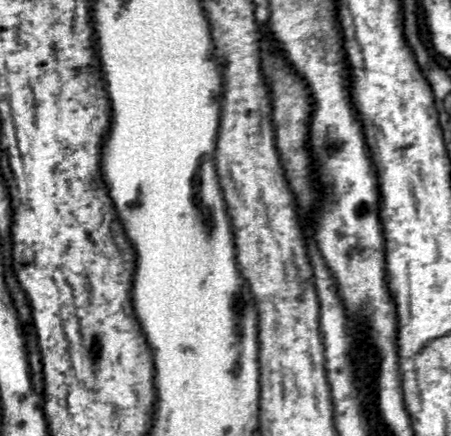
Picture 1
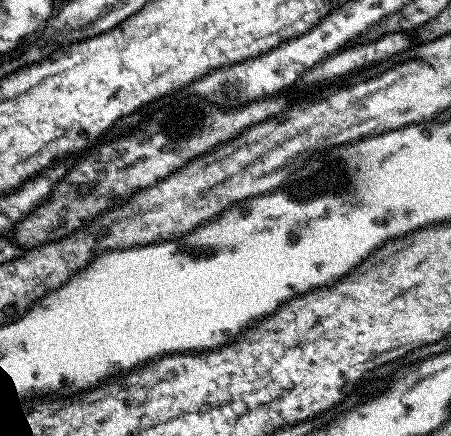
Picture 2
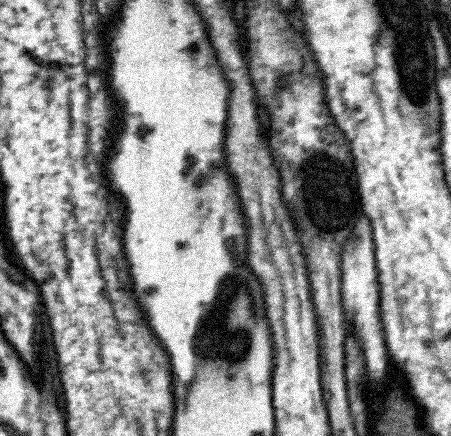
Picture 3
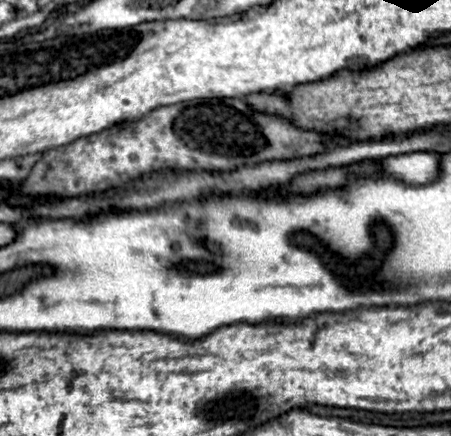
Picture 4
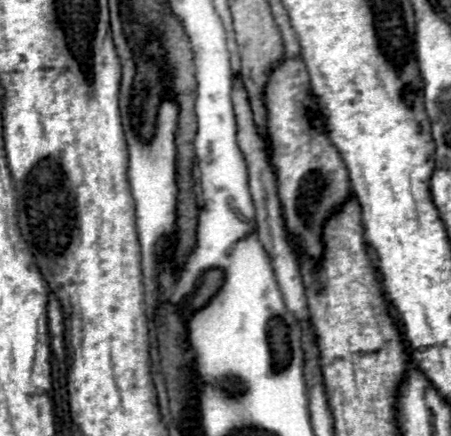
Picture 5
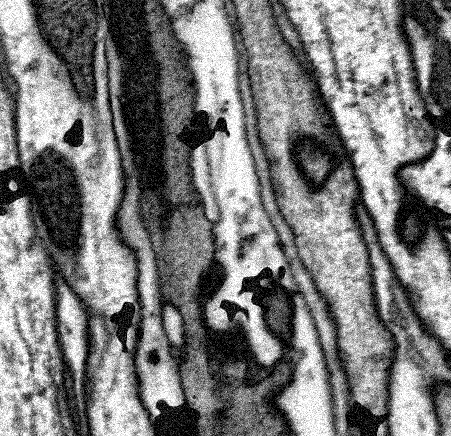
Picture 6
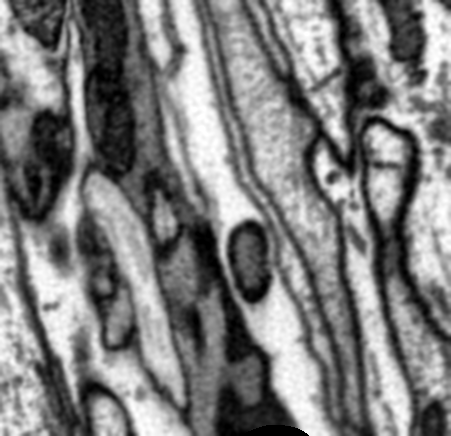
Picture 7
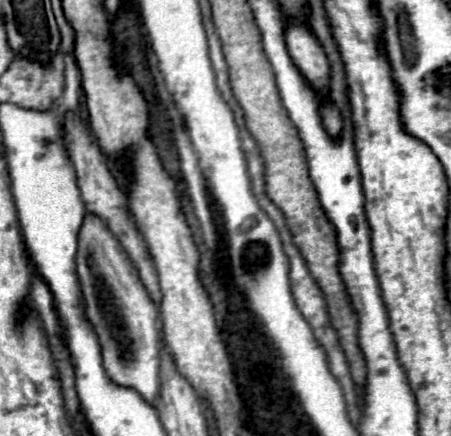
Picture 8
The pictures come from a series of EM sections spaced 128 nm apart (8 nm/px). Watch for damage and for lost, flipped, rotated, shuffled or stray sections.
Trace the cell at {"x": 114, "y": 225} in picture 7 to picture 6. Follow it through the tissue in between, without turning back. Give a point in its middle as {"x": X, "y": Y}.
{"x": 173, "y": 324}

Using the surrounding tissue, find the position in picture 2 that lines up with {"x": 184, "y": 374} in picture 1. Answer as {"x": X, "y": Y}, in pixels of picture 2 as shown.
{"x": 389, "y": 212}

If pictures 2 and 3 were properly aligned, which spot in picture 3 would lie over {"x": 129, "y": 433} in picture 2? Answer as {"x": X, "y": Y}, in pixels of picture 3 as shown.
{"x": 43, "y": 60}

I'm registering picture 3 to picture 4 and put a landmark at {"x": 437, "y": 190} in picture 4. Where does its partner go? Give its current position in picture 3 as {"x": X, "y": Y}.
{"x": 276, "y": 415}

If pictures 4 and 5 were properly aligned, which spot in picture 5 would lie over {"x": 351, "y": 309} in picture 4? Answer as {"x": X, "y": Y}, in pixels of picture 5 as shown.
{"x": 153, "y": 336}

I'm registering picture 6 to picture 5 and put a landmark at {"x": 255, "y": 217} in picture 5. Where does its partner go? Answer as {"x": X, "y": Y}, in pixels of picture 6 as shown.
{"x": 261, "y": 214}

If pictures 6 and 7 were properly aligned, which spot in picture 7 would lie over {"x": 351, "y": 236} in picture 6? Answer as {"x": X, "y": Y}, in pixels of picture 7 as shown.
{"x": 327, "y": 206}

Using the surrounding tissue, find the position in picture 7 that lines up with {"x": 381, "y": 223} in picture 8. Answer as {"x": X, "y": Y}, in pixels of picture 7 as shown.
{"x": 370, "y": 204}

